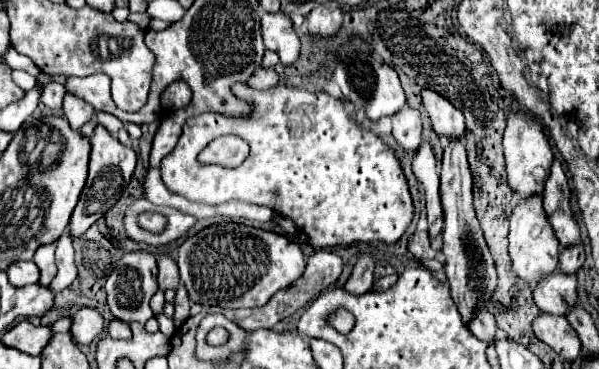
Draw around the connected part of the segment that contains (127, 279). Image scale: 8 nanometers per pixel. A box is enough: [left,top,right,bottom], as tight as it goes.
[107,250,157,324]

